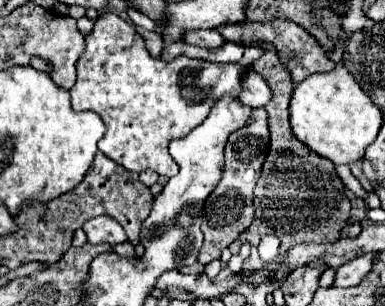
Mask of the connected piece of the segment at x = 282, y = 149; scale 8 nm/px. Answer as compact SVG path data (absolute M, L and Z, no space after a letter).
M261 42L261 44L245 44L245 46L259 46L265 50L265 54L257 62L253 62L253 68L265 78L265 82L273 90L273 98L265 106L269 112L271 146L263 162L261 178L255 186L255 222L247 232L243 232L229 246L229 250L237 254L243 244L249 244L251 256L245 262L245 270L255 272L257 268L261 268L257 244L263 234L279 236L281 256L285 256L291 246L301 242L321 244L321 236L339 236L345 222L349 220L351 204L345 196L345 186L341 178L337 176L333 162L327 158L321 158L319 154L309 150L305 144L301 144L293 136L293 130L289 124L289 100L293 92L293 82L291 82L289 70L279 62L279 56L273 44Z

